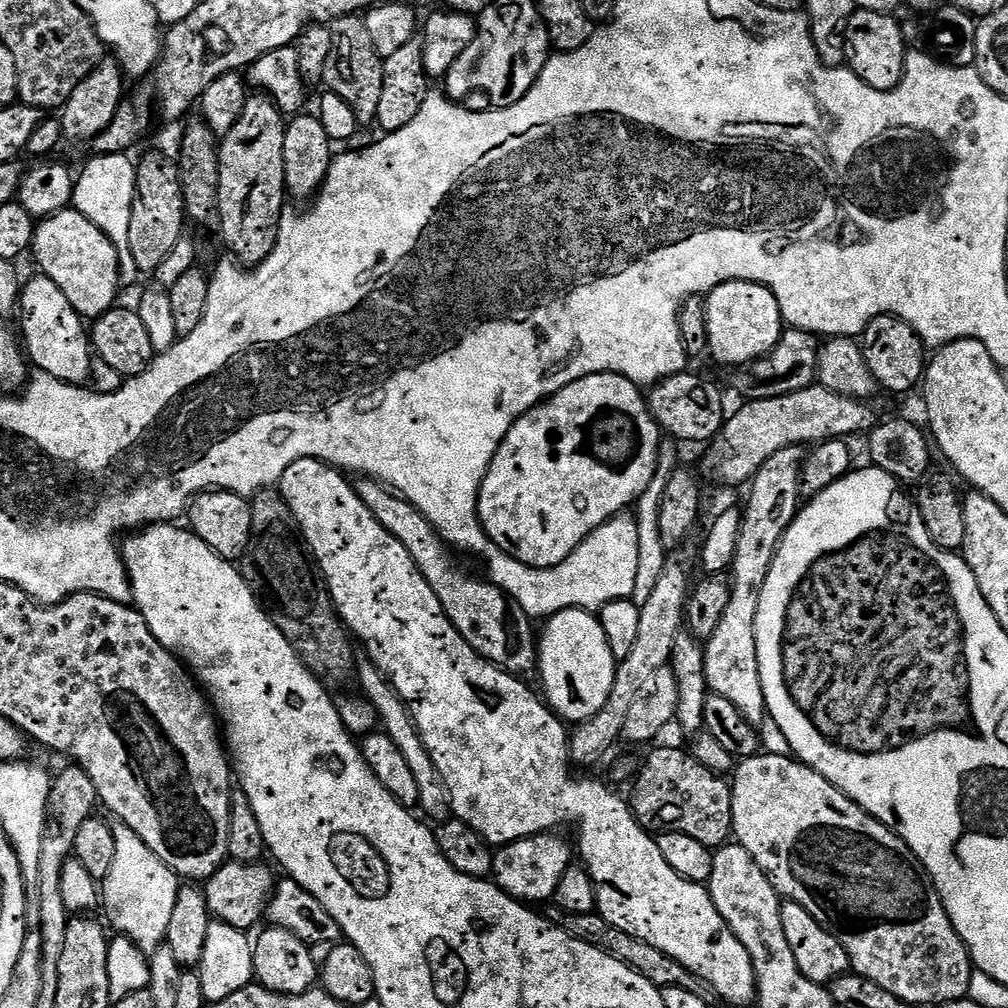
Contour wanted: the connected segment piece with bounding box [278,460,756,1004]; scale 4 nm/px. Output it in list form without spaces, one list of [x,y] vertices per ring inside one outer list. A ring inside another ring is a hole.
[[[296,460],[286,470],[286,474],[282,474],[278,491],[290,506],[290,510],[294,514],[306,542],[312,548],[314,558],[320,564],[324,580],[328,584],[328,593],[332,596],[332,603],[336,606],[337,614],[344,621],[344,627],[359,643],[360,640],[364,643],[363,651],[376,664],[377,670],[392,684],[393,690],[403,700],[405,707],[408,708],[408,712],[416,724],[416,730],[421,736],[430,758],[433,759],[434,766],[437,767],[444,788],[448,792],[451,815],[455,819],[466,822],[466,826],[473,828],[486,843],[493,846],[513,844],[515,840],[525,840],[528,836],[548,834],[553,830],[560,830],[563,824],[576,824],[577,832],[574,844],[578,849],[579,859],[580,856],[584,859],[581,860],[583,867],[587,868],[596,887],[596,911],[600,913],[600,916],[606,918],[606,922],[610,922],[610,926],[618,926],[618,930],[626,930],[626,934],[630,934],[634,938],[662,950],[662,954],[670,954],[670,958],[674,958],[679,964],[686,966],[688,972],[697,976],[699,980],[703,980],[712,989],[713,993],[717,997],[721,996],[726,1003],[753,1003],[756,1000],[756,975],[750,962],[750,954],[746,954],[746,946],[742,946],[742,942],[738,942],[734,930],[730,930],[730,926],[722,918],[722,914],[718,914],[718,906],[714,906],[707,887],[703,884],[683,880],[669,866],[666,858],[662,858],[662,850],[658,850],[653,833],[647,832],[637,822],[632,814],[629,801],[625,797],[623,800],[618,793],[611,792],[600,780],[575,780],[572,777],[574,765],[568,755],[570,732],[565,721],[561,720],[537,693],[536,697],[524,685],[525,681],[521,677],[513,676],[511,672],[505,672],[497,664],[491,664],[490,661],[481,658],[462,638],[462,634],[458,634],[458,630],[442,610],[442,602],[438,602],[438,594],[434,594],[434,590],[430,590],[430,582],[426,582],[426,578],[422,578],[418,566],[414,566],[414,558],[410,558],[406,546],[402,546],[402,542],[398,542],[398,538],[394,538],[394,534],[386,531],[378,522],[378,518],[374,518],[374,514],[364,505],[362,498],[356,493],[353,481],[341,469],[333,468],[332,465],[325,464],[323,460]]]

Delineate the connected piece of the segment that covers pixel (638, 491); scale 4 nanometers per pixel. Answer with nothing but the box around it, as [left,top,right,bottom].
[478,372,662,568]

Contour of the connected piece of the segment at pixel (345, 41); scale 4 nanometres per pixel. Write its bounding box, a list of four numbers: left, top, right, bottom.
[323,14,384,125]

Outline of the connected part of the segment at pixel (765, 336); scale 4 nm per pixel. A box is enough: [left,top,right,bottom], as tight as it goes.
[706,280,786,366]

